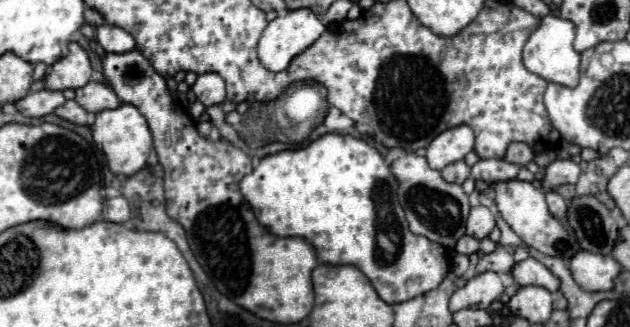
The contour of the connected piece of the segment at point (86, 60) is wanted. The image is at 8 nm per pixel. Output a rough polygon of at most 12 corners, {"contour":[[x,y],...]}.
{"contour":[[78,43],[46,69],[46,89],[78,89],[92,65]]}

